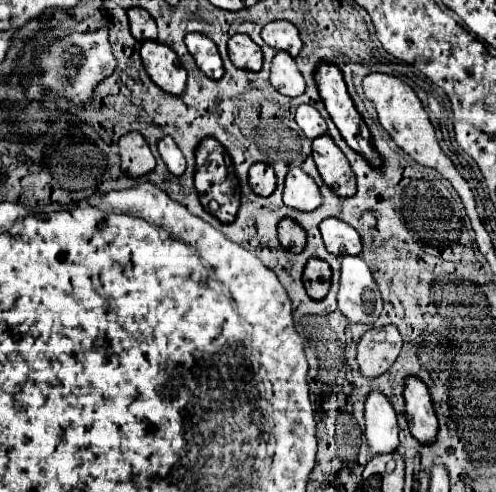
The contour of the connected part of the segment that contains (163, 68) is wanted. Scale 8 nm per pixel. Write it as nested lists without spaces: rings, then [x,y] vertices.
[[[144,41],[140,49],[146,73],[150,79],[166,93],[180,95],[186,85],[186,69],[178,61],[174,49],[162,45],[160,41]]]

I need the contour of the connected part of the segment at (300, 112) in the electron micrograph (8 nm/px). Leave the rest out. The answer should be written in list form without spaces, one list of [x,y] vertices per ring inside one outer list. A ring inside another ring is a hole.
[[[300,105],[296,109],[296,123],[308,139],[316,139],[326,133],[326,121],[312,105]]]

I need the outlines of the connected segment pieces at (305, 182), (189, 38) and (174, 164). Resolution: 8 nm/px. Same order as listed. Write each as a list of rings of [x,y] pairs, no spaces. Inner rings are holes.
[[[300,167],[288,171],[284,181],[284,203],[288,207],[312,211],[320,205],[320,199],[320,189],[308,173],[304,173]]]
[[[188,33],[186,35],[186,47],[188,47],[190,55],[194,57],[196,65],[210,79],[220,79],[224,75],[224,67],[222,67],[222,59],[220,59],[218,47],[206,35],[202,35],[202,33]]]
[[[164,137],[158,141],[158,151],[166,163],[166,167],[170,169],[170,173],[174,175],[182,175],[186,169],[186,159],[182,157],[178,145],[174,145],[172,137]]]

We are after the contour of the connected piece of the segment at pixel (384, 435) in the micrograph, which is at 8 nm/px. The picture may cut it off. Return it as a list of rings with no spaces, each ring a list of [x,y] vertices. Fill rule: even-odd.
[[[382,391],[366,397],[366,439],[372,453],[390,453],[398,447],[398,423],[394,407]]]

